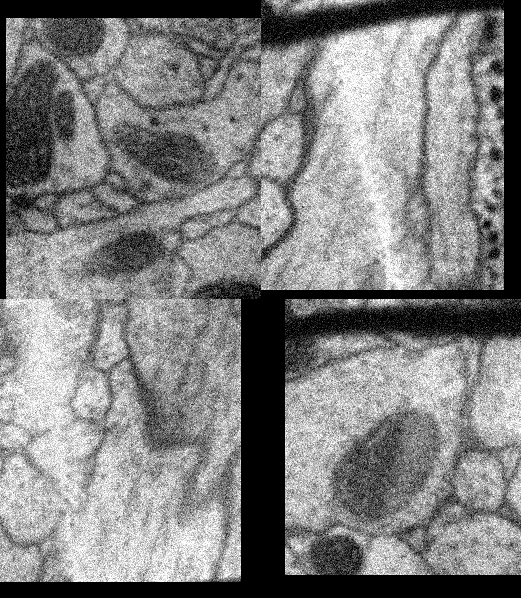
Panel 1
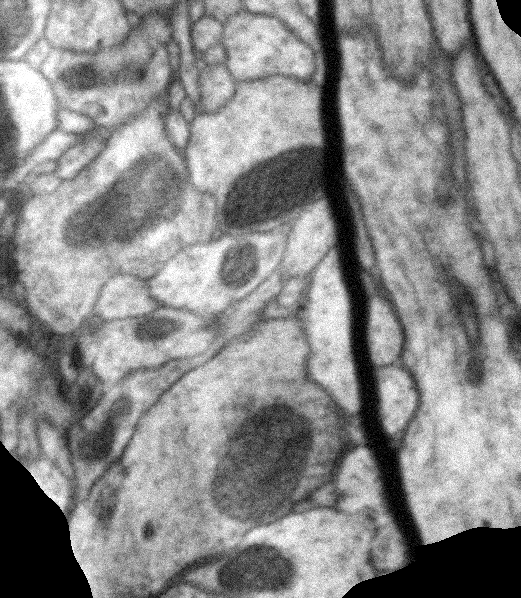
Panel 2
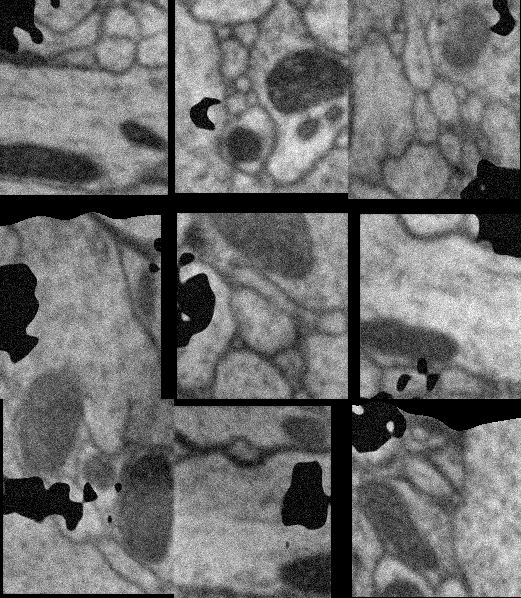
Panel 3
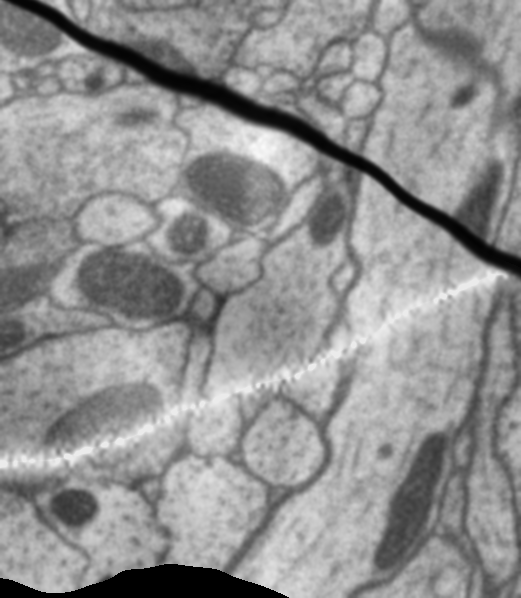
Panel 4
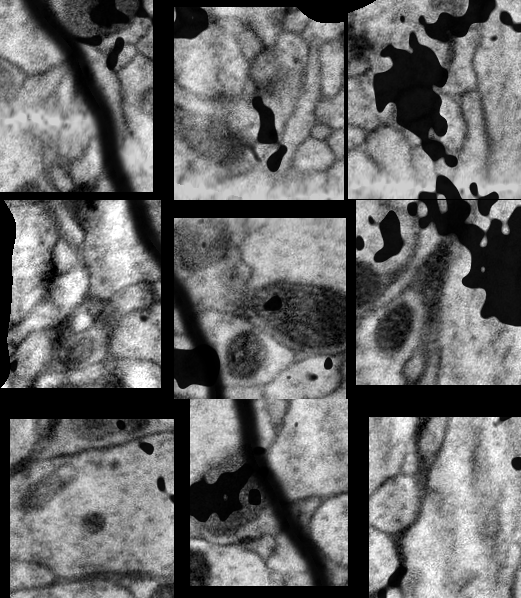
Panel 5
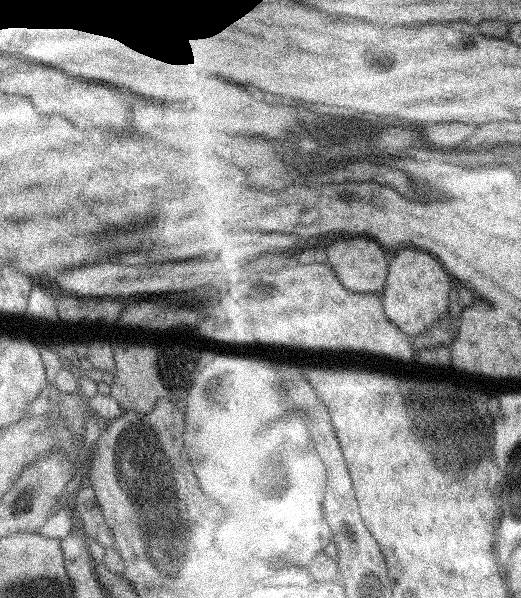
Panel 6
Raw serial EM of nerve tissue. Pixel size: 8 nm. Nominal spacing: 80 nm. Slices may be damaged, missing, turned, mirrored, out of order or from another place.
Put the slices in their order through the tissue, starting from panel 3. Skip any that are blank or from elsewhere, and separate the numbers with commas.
3, 4, 1, 5, 2, 6

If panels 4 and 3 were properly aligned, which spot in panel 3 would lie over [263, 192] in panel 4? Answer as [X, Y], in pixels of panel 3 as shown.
[147, 543]

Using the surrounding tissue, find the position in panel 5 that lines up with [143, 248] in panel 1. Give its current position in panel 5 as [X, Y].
[205, 237]

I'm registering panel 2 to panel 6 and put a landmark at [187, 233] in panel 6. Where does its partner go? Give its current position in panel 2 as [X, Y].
[375, 132]

